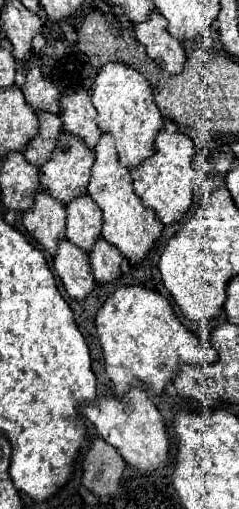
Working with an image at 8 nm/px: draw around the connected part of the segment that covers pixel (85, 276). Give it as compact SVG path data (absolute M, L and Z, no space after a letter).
M61 238L61 242L57 244L55 272L61 278L67 294L75 300L83 300L95 288L95 278L91 274L85 250L75 246L67 238Z

